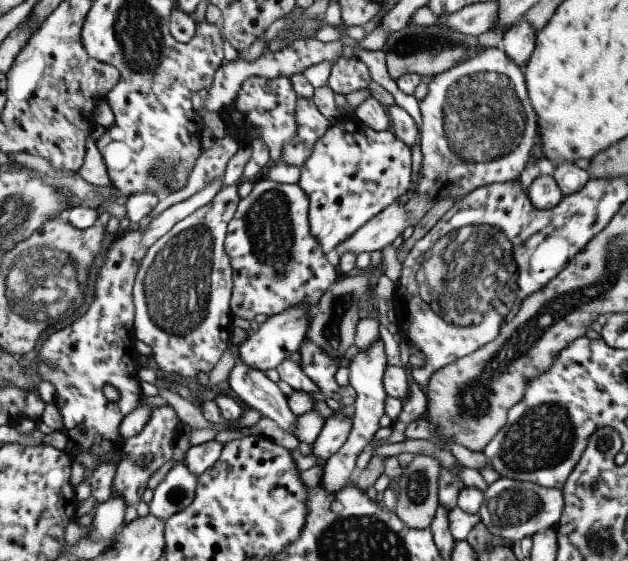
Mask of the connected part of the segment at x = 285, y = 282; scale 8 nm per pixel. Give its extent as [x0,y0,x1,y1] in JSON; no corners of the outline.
[224,178,337,321]

